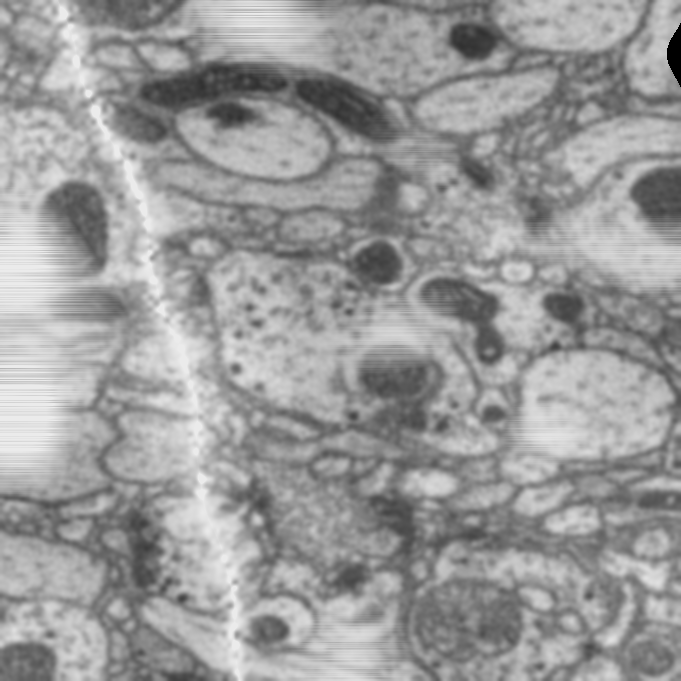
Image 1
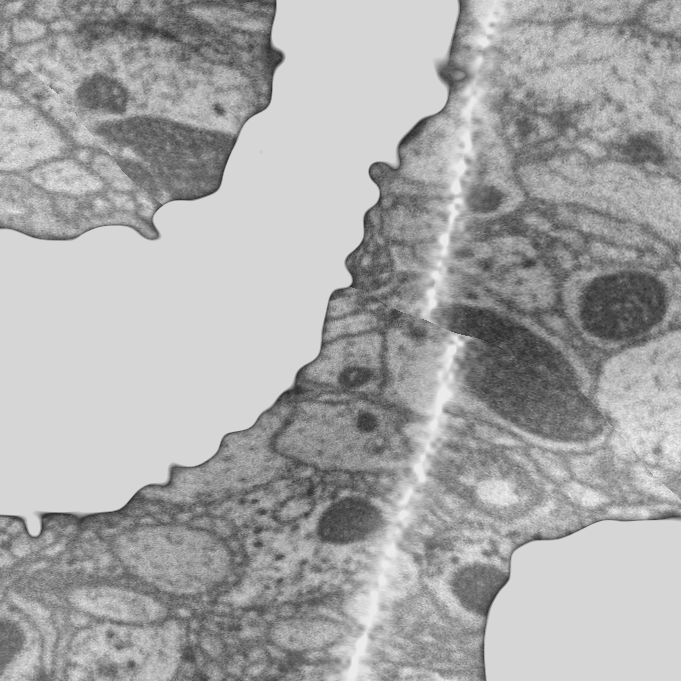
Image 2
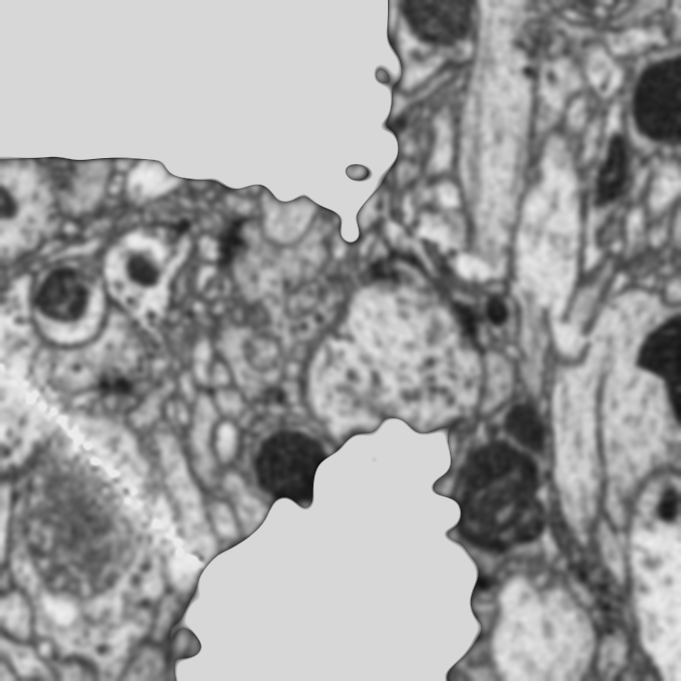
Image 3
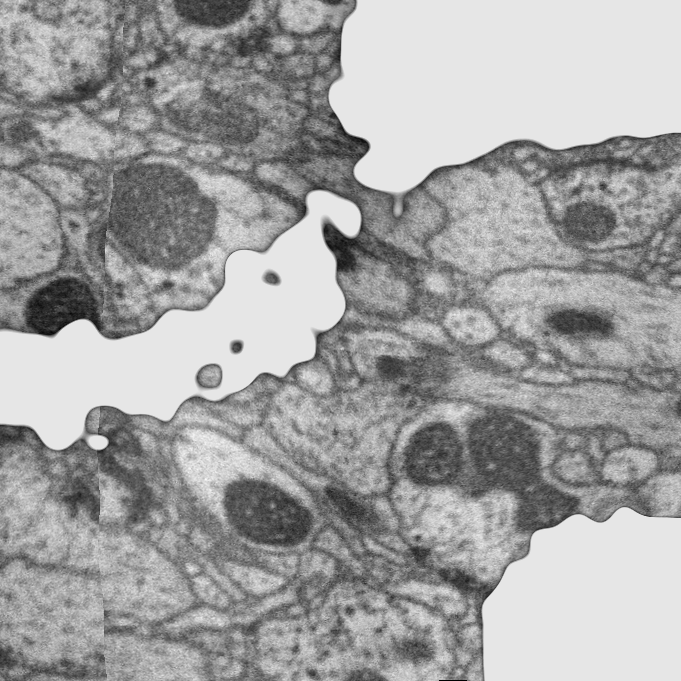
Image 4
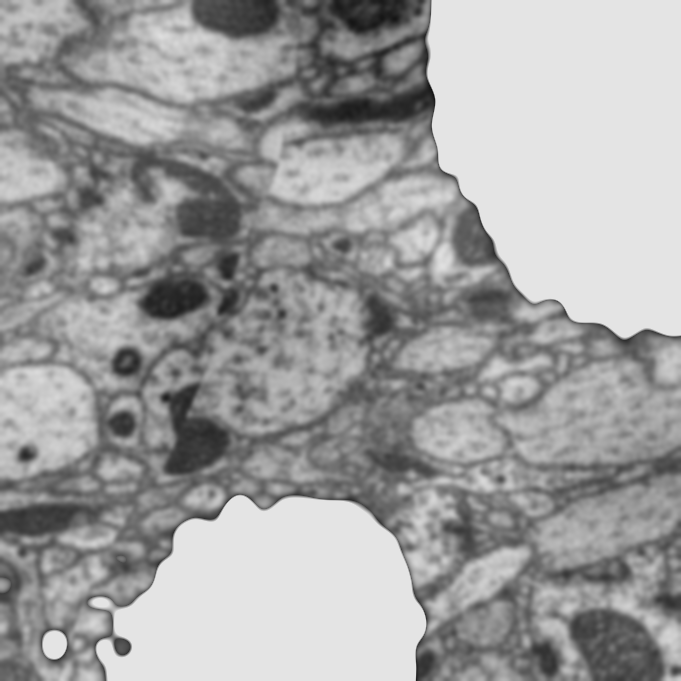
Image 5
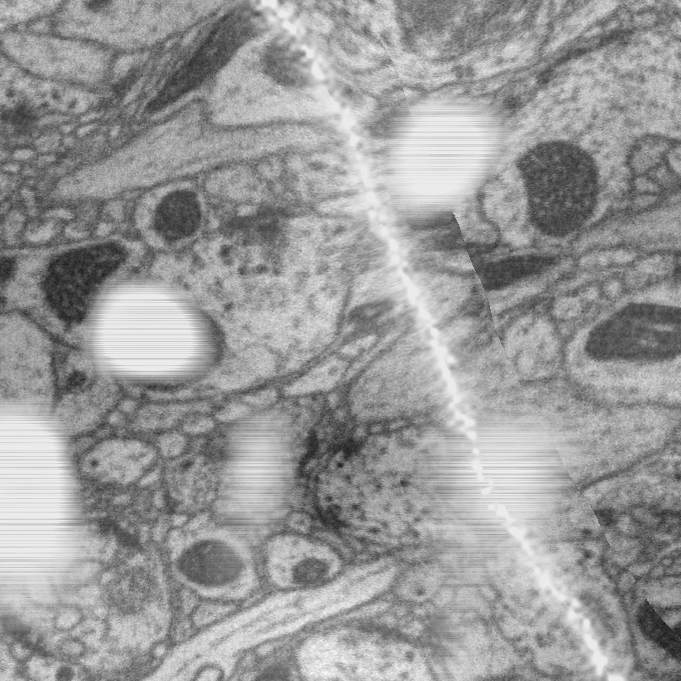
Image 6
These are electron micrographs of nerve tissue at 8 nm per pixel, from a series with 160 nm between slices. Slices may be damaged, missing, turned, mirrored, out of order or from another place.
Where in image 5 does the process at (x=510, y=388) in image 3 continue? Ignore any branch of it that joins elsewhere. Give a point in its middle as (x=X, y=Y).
(x=275, y=251)

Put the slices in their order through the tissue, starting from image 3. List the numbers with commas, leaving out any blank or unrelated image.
3, 5, 1, 6, 4, 2

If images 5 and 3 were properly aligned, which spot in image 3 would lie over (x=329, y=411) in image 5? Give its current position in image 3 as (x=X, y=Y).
(x=313, y=346)

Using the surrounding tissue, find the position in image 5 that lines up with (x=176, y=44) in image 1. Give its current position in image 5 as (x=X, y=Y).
(x=356, y=70)

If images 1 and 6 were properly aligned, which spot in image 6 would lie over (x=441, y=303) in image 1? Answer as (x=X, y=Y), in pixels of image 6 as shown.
(x=128, y=265)

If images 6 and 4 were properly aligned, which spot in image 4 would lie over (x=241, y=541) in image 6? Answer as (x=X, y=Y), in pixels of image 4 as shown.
(x=260, y=21)

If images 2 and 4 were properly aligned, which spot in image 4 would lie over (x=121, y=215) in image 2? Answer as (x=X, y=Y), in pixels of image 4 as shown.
(x=556, y=422)

